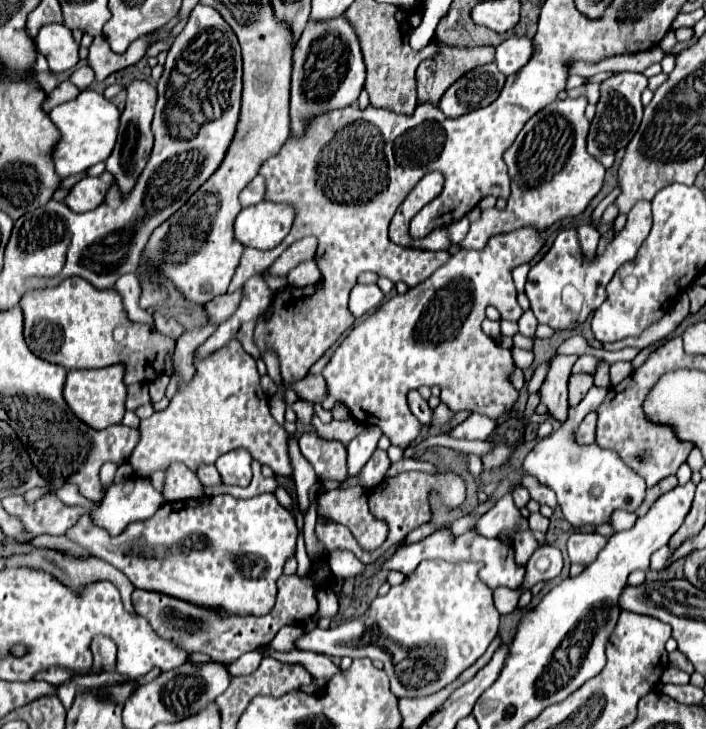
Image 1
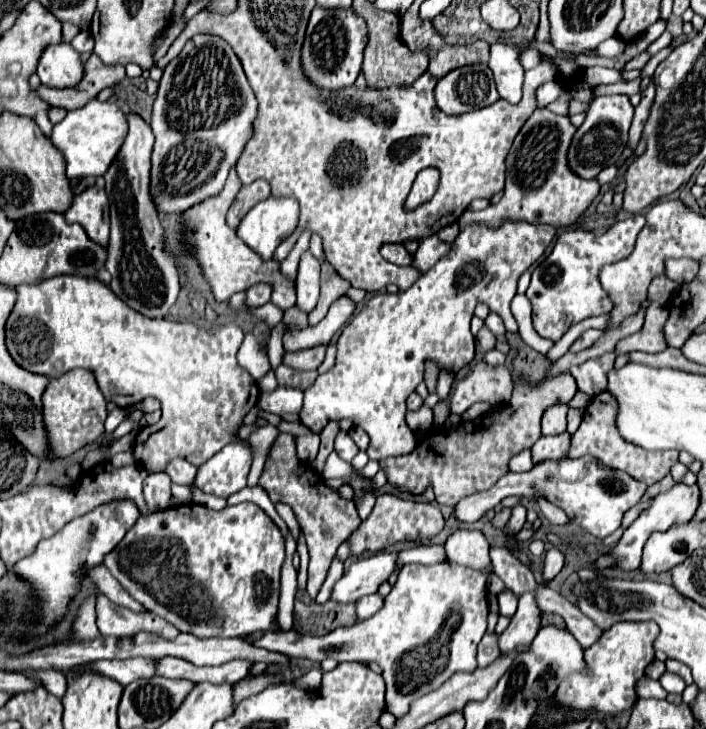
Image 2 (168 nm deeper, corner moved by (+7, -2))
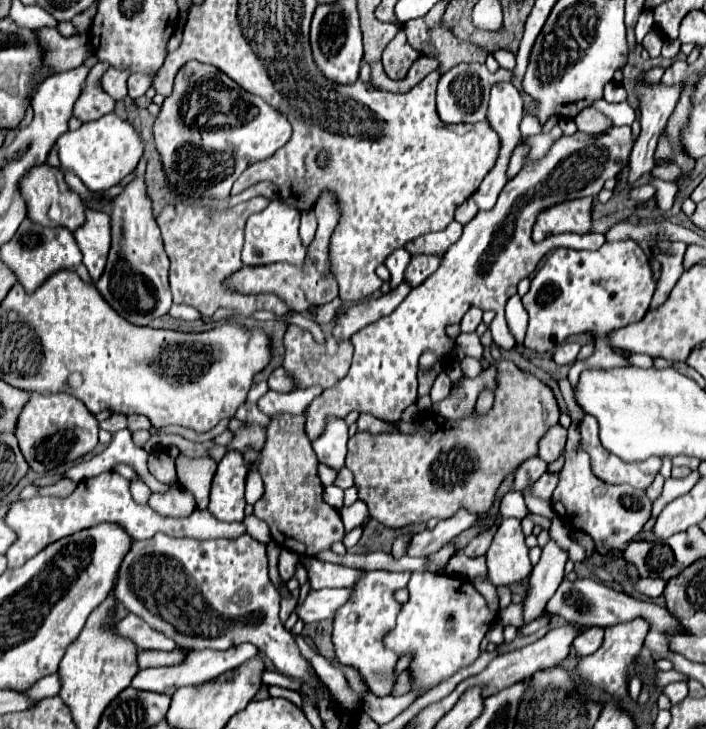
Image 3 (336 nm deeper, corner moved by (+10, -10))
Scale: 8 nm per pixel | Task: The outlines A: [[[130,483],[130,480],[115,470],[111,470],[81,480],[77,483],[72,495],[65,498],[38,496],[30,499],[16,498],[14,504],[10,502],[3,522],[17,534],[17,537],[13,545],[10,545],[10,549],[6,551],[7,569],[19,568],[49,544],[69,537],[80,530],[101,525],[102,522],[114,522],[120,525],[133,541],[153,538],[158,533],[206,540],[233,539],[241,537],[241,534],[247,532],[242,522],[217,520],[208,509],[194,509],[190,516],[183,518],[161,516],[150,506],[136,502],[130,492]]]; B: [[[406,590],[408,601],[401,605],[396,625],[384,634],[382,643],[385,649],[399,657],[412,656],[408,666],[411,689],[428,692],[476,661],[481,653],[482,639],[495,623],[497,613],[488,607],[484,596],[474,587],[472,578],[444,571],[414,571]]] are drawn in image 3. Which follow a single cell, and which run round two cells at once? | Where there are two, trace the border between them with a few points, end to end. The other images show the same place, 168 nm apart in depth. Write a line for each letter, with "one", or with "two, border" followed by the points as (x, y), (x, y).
A: one
B: one

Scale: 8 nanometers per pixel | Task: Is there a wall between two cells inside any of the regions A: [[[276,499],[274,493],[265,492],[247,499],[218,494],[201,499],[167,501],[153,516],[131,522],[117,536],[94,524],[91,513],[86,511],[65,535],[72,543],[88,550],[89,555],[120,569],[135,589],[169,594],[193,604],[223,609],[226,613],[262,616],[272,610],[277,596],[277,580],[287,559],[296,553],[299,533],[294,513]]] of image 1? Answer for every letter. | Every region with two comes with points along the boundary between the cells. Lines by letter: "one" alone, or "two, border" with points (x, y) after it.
A: one

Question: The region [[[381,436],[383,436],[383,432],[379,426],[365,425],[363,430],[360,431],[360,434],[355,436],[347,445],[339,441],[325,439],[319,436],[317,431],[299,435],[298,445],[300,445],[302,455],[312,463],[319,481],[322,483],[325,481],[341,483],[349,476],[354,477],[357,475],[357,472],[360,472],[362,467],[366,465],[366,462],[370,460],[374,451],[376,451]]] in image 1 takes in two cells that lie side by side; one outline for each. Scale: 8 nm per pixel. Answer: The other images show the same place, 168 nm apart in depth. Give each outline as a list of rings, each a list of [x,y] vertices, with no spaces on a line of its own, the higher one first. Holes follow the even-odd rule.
[[[365,425],[360,434],[347,444],[347,467],[350,477],[357,475],[370,460],[381,436],[383,432],[379,426]]]
[[[317,431],[298,436],[302,455],[312,463],[319,481],[344,482],[349,477],[347,467],[347,445],[325,439]]]

